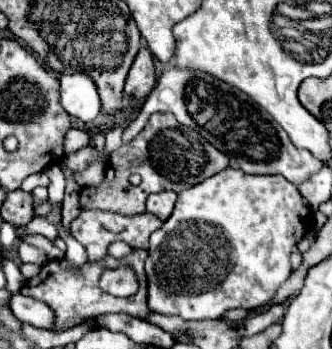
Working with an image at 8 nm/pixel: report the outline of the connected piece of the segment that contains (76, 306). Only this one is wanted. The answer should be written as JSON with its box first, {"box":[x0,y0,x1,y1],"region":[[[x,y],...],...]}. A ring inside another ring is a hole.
{"box":[20,250,149,332],"region":[[[135,250],[133,254],[129,254],[123,260],[115,260],[115,258],[107,256],[99,264],[83,264],[81,268],[73,268],[65,260],[51,260],[47,264],[43,264],[41,272],[35,278],[24,283],[20,292],[25,296],[31,296],[35,300],[45,302],[53,310],[53,314],[55,314],[53,328],[57,332],[69,330],[69,328],[73,328],[73,326],[89,320],[89,318],[97,318],[97,316],[109,314],[109,312],[125,312],[125,314],[131,314],[137,318],[145,318],[149,314],[149,310],[147,310],[147,286],[145,286],[145,272],[143,272],[145,258],[147,258],[147,250]],[[103,266],[107,266],[107,268],[119,268],[119,266],[133,268],[133,272],[139,280],[139,292],[135,292],[129,298],[117,298],[113,294],[101,292],[99,274],[101,274]]]}

